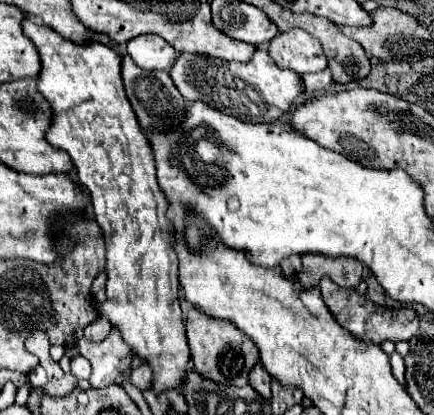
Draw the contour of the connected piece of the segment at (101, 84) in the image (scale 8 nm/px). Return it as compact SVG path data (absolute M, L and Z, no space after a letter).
M25 19L23 29L25 35L35 43L43 63L37 77L37 87L53 107L53 125L47 131L47 141L53 147L69 153L77 169L77 181L85 185L91 195L95 221L107 237L107 301L99 305L99 313L113 325L119 325L119 331L133 347L133 353L151 365L153 391L161 393L175 389L183 369L187 369L189 363L189 345L185 339L185 325L179 307L177 253L171 239L175 235L175 227L165 217L169 201L157 183L151 143L145 133L141 133L137 117L123 89L121 57L99 41L79 47L73 41L59 37L59 33L55 33L51 27L33 23L29 19Z

